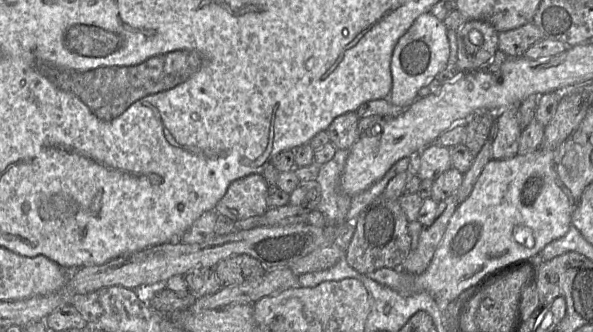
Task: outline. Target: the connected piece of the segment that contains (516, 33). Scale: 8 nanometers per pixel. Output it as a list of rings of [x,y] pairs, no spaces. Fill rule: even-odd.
[[[529,22],[518,28],[499,32],[498,50],[508,57],[524,57],[524,53],[541,39],[542,32],[533,22]]]

